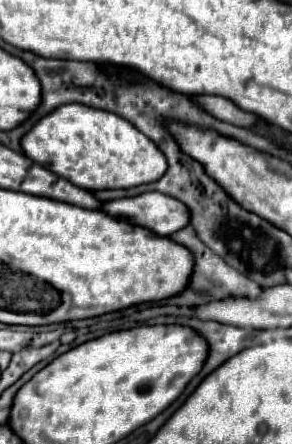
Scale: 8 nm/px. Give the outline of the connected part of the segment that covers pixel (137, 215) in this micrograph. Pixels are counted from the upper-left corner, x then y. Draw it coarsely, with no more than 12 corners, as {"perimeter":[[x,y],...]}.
{"perimeter":[[163,193],[103,203],[103,211],[161,237],[191,219],[185,203]]}

